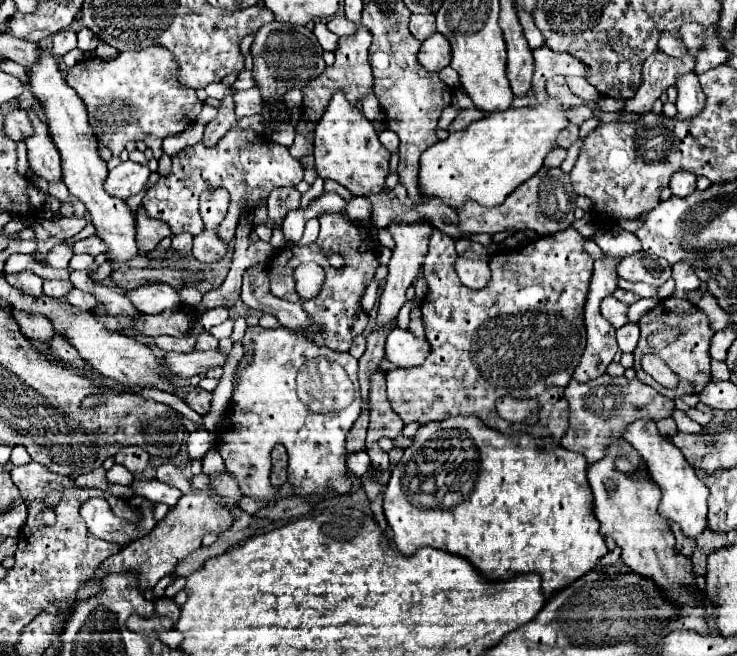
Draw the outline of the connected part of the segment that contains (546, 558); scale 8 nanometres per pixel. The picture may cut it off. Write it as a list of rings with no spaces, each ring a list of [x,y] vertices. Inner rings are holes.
[[[448,416],[444,420],[438,420],[438,422],[422,424],[418,428],[416,436],[414,436],[414,444],[404,448],[404,456],[394,466],[392,476],[388,480],[388,486],[384,490],[384,516],[386,516],[386,522],[392,530],[392,542],[396,544],[396,548],[406,556],[414,554],[420,546],[432,546],[432,548],[440,548],[440,550],[446,550],[446,552],[452,552],[452,554],[460,554],[460,556],[468,558],[484,576],[494,578],[494,580],[510,578],[514,574],[524,574],[524,572],[538,572],[542,576],[542,590],[546,592],[548,598],[556,590],[566,588],[576,578],[590,572],[596,566],[596,562],[608,552],[608,548],[606,548],[604,536],[598,530],[600,524],[596,524],[596,520],[592,516],[592,494],[588,492],[588,480],[586,480],[588,464],[586,464],[586,458],[578,452],[566,450],[564,446],[560,446],[550,436],[546,436],[542,442],[544,442],[544,448],[540,448],[536,444],[536,438],[532,434],[526,434],[526,432],[502,434],[502,432],[486,426],[476,416]]]

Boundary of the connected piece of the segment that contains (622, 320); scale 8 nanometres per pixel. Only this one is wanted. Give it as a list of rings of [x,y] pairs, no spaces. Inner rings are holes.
[[[610,296],[608,300],[604,300],[604,304],[600,306],[602,316],[614,326],[614,328],[622,328],[624,324],[628,324],[628,306],[620,304],[614,296]]]

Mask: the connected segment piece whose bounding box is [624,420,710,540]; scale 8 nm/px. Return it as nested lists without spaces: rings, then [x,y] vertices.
[[[636,420],[624,432],[624,440],[628,440],[638,456],[644,460],[650,478],[660,486],[662,500],[660,500],[660,516],[676,522],[682,534],[690,540],[696,540],[706,530],[706,514],[708,514],[708,488],[696,476],[696,472],[686,462],[684,454],[664,436],[658,434],[656,424],[652,420]]]

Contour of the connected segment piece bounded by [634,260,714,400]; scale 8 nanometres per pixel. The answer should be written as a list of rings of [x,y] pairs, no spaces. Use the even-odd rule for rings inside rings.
[[[686,260],[676,262],[676,264],[672,266],[672,276],[674,276],[674,280],[676,280],[676,290],[674,290],[674,294],[672,294],[670,298],[660,300],[660,304],[658,304],[654,310],[650,310],[648,314],[644,314],[644,316],[640,318],[640,322],[638,322],[638,324],[640,324],[640,342],[638,342],[636,350],[634,350],[634,370],[636,370],[638,378],[640,378],[644,384],[656,388],[660,394],[664,394],[664,396],[668,396],[668,398],[674,400],[674,398],[678,398],[678,396],[682,396],[682,394],[698,394],[698,392],[702,392],[704,384],[708,384],[708,380],[710,380],[710,354],[708,354],[708,344],[710,344],[710,338],[712,338],[712,332],[714,332],[714,330],[708,326],[708,318],[706,318],[694,304],[690,304],[690,302],[686,300],[686,292],[688,292],[688,290],[698,290],[698,288],[700,288],[700,280],[698,280],[694,268],[692,268]],[[662,326],[678,328],[680,334],[678,334],[678,338],[676,338],[672,344],[668,344],[664,350],[654,352],[654,350],[648,346],[646,338],[648,338],[648,334],[652,334],[654,330],[658,330],[658,328],[662,328]],[[644,354],[658,354],[658,356],[670,366],[670,370],[678,376],[678,380],[680,380],[678,386],[676,386],[676,388],[662,388],[652,376],[648,376],[648,374],[642,370],[642,366],[640,366],[640,360],[642,360]]]

